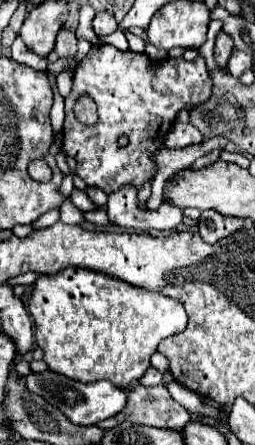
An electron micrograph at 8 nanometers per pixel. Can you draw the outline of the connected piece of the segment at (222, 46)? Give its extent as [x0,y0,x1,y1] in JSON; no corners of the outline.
[215,32,233,70]

